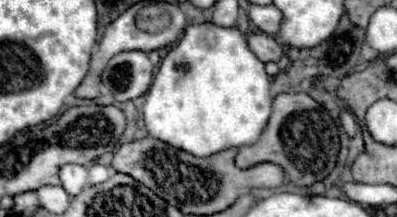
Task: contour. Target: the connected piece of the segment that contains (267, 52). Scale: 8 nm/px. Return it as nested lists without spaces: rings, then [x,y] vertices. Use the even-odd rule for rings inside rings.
[[[250,33],[250,35],[246,35],[246,41],[248,41],[248,47],[252,49],[252,53],[264,63],[278,61],[282,55],[282,45],[272,35]]]

